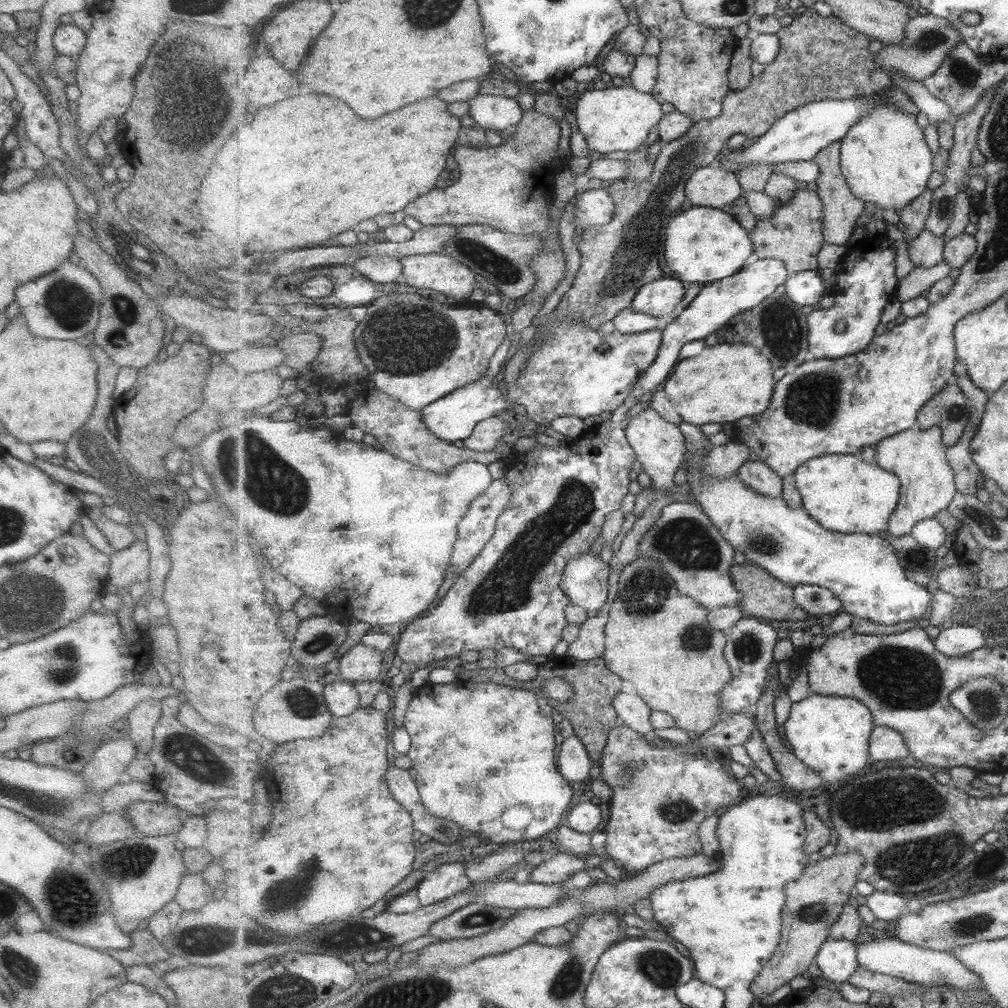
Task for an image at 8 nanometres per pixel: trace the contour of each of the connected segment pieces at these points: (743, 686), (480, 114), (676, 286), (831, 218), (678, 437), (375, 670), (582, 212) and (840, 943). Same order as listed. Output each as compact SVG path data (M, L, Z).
M747 616L728 633L726 660L731 666L733 680L721 692L722 719L727 719L742 710L757 712L757 703L763 697L763 688L768 684L767 670L769 670L769 664L775 661L774 651L779 642L777 630L770 624L759 622L755 617Z
M479 94L468 103L477 126L502 135L515 128L524 115L517 100L503 95Z
M665 276L641 288L632 303L635 312L642 312L662 318L675 312L677 304L683 300L687 284L677 276Z
M842 141L834 142L831 147L822 151L816 157L815 162L821 168L821 176L816 184L821 201L823 201L823 207L825 207L824 239L831 244L846 245L855 232L859 216L863 215L865 202L855 196L842 172Z
M651 405L645 407L626 428L626 436L629 444L637 453L639 468L651 478L651 486L656 490L675 491L675 474L679 472L679 466L686 460L687 439L678 424L663 418Z
M358 643L341 658L339 678L353 683L377 680L383 670L383 653Z
M609 189L585 190L577 197L573 207L575 228L603 226L615 218L616 206Z
M827 939L815 963L823 976L833 983L848 982L850 976L859 968L858 946L855 941Z

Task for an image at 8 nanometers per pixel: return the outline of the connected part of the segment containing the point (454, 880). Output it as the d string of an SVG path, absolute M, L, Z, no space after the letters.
M465 862L445 863L418 886L417 892L422 906L425 907L465 891L472 884L466 873Z

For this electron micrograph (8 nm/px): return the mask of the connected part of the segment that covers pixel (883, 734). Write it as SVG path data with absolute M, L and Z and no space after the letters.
M876 726L870 740L870 760L900 761L909 756L905 737L894 728Z

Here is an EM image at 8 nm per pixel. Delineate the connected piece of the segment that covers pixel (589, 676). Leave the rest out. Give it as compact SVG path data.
M563 656L551 659L551 662L539 666L537 690L541 692L545 688L545 682L549 682L550 678L555 677L573 682L575 695L571 701L565 703L550 701L552 708L573 723L574 734L586 744L591 761L601 762L608 745L610 732L623 726L623 720L618 715L614 705L615 698L623 688L623 679L607 667L603 657L591 661L579 661Z

